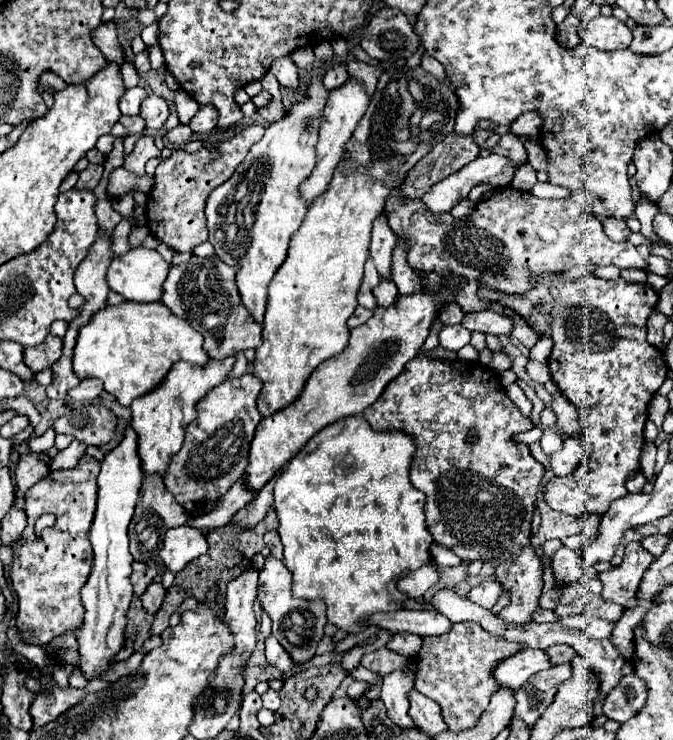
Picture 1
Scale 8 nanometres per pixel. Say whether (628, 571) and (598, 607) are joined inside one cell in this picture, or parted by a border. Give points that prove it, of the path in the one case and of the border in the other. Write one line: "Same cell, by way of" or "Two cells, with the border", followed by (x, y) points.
Two cells, with the border (597, 580), (602, 585), (601, 594), (603, 598), (605, 600), (612, 600), (614, 603), (621, 604), (624, 607)

